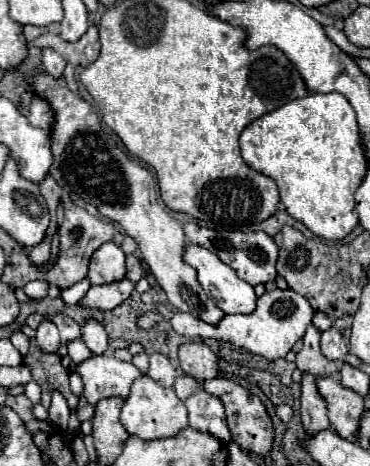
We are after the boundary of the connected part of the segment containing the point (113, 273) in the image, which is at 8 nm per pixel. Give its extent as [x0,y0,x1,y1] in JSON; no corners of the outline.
[87,242,125,284]

